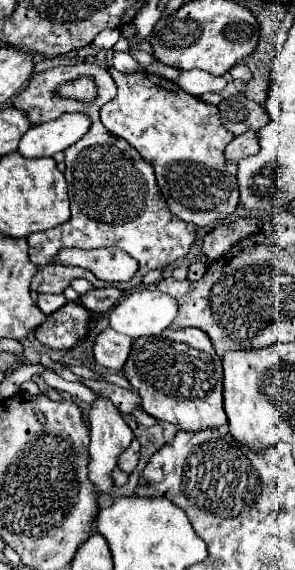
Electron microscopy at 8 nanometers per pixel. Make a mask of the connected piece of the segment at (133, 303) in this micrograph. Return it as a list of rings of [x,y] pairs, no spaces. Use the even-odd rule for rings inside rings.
[[[141,289],[121,299],[109,313],[109,327],[129,337],[159,335],[177,315],[177,301],[157,289]]]

